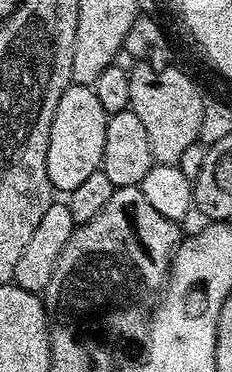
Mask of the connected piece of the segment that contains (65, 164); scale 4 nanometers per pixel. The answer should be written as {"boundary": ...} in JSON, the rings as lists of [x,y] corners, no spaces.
{"boundary":[[[69,85],[60,95],[48,134],[46,169],[48,179],[57,192],[78,189],[90,173],[101,170],[100,162],[106,145],[109,114],[102,109],[95,90],[88,85]]]}

